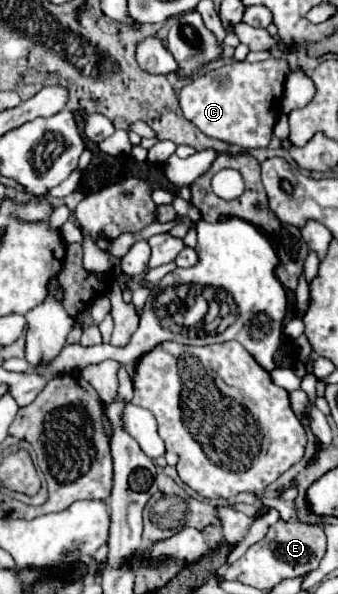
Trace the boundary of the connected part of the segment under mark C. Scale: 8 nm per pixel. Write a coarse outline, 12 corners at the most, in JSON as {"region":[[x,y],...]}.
{"region":[[285,58],[191,80],[179,102],[205,136],[265,148]]}

